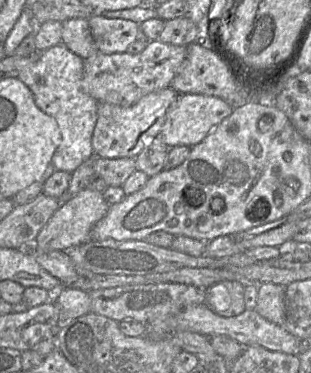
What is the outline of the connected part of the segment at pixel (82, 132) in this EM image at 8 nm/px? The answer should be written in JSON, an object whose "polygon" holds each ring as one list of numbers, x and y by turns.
{"polygon":[[63,43,37,52,33,61,17,77,32,92,36,106,54,118,61,132,61,143,51,164,56,171,73,173,94,156,92,135,97,122,98,102,83,89,84,60]]}

